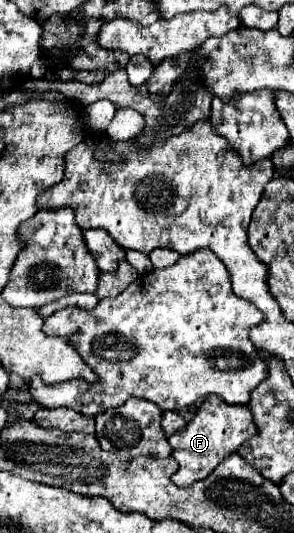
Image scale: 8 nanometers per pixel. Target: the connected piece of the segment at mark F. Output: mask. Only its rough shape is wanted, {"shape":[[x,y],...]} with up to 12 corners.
{"shape":[[211,395],[169,437],[191,485],[255,435],[247,407]]}

